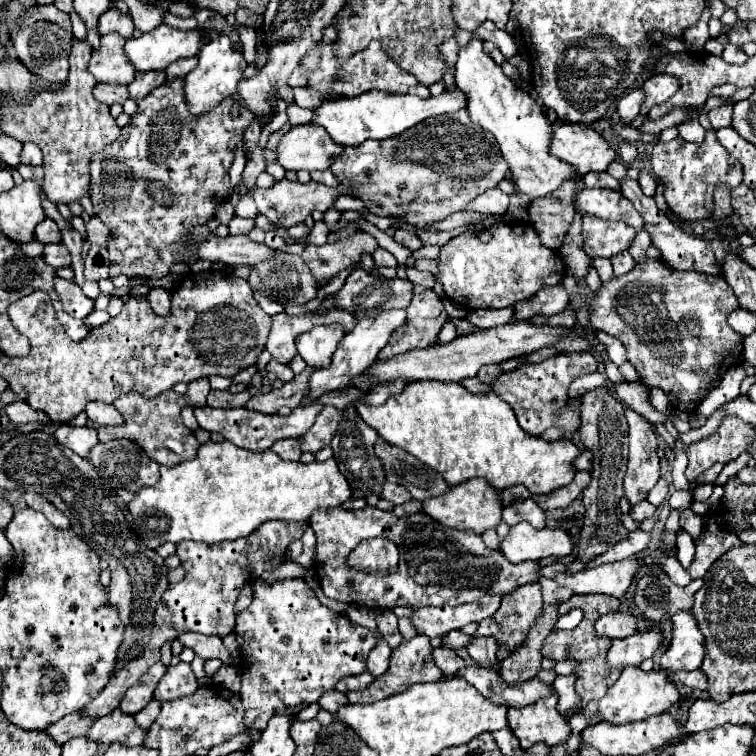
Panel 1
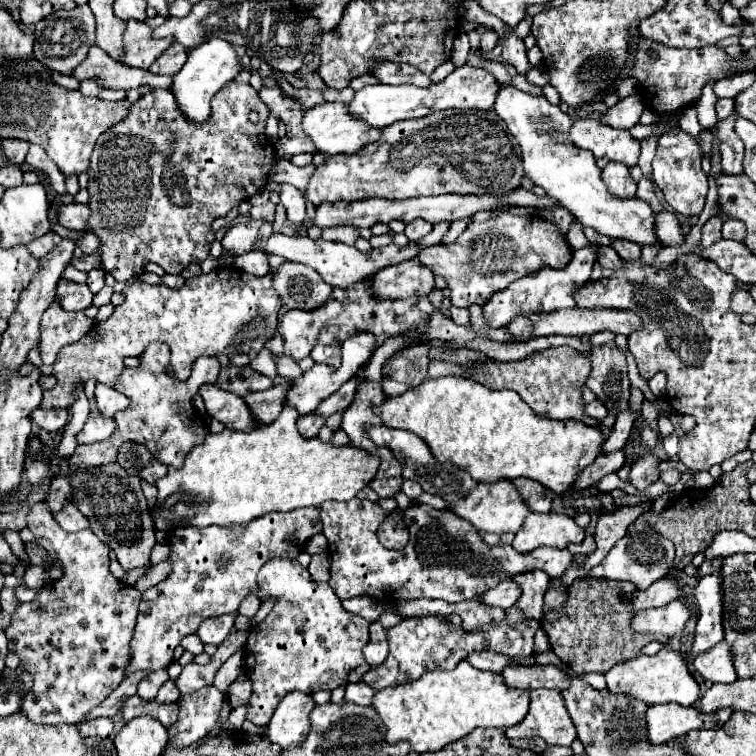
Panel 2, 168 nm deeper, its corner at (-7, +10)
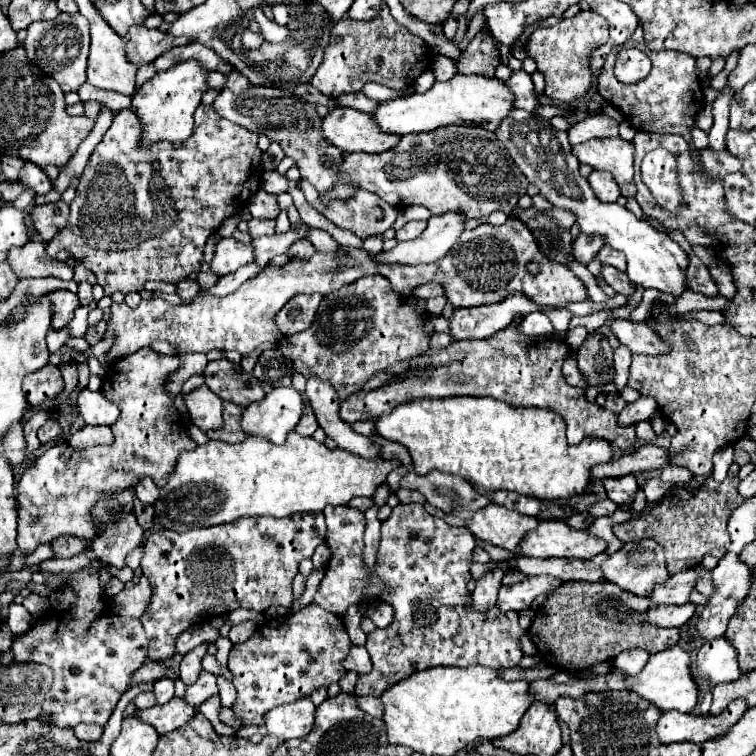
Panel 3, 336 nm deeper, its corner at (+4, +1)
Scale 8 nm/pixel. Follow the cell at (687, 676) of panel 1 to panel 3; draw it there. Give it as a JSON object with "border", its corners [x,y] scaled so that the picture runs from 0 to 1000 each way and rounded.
{"border":[[[958,841],[934,849],[923,862],[923,889],[929,897],[937,897],[942,907],[976,899],[981,886],[976,878],[976,862],[968,849],[963,849]]]}

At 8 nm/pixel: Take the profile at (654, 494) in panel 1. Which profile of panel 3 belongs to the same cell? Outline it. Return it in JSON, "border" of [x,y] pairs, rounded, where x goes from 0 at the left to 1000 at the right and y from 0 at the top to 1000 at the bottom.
{"border":[[[884,614],[884,616],[876,622],[873,632],[876,632],[878,638],[886,638],[886,640],[899,640],[899,638],[913,638],[918,630],[915,630],[915,624],[907,622],[905,616]]]}

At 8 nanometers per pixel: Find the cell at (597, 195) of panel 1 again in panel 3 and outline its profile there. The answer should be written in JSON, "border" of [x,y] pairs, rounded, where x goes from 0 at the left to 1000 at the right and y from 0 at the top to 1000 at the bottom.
{"border":[[[786,225],[780,233],[778,233],[778,241],[788,257],[788,262],[794,267],[815,267],[817,259],[820,259],[820,251],[815,246],[815,238],[810,235],[807,228],[799,228],[799,225]]]}

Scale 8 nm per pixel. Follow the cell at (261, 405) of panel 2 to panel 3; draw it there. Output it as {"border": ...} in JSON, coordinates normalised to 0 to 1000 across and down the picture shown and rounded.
{"border":[[[294,532],[296,537],[296,563],[291,569],[275,569],[272,577],[278,582],[294,582],[294,585],[320,585],[328,579],[328,574],[323,574],[317,569],[317,548],[320,548],[320,537],[312,537],[307,532]]]}

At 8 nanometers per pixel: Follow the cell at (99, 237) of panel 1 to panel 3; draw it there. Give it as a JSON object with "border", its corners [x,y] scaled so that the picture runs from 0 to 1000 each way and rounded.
{"border":[[[77,265],[71,270],[58,270],[58,272],[45,272],[42,278],[42,296],[45,304],[53,310],[56,317],[69,317],[82,302],[90,288],[90,272]]]}

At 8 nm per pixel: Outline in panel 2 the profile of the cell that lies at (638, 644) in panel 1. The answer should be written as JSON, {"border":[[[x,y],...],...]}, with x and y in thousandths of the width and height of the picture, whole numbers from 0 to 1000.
{"border":[[[888,795],[872,806],[843,811],[835,821],[835,832],[848,840],[877,840],[890,843],[903,835],[911,819],[911,806],[901,795]]]}

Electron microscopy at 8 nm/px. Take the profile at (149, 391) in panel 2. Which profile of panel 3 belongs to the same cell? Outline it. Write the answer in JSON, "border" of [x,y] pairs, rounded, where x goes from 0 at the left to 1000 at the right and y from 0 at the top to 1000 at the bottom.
{"border":[[[188,460],[172,471],[151,476],[135,503],[135,521],[159,540],[159,553],[148,561],[151,587],[148,590],[124,590],[111,595],[98,595],[90,587],[74,587],[61,593],[58,601],[40,616],[26,638],[24,638],[24,725],[29,733],[42,733],[45,725],[56,717],[69,717],[79,709],[103,709],[111,714],[127,712],[127,696],[122,690],[122,672],[138,653],[156,653],[169,643],[185,638],[185,632],[198,630],[204,640],[212,646],[222,638],[222,630],[230,624],[235,603],[243,595],[257,595],[259,587],[251,582],[246,573],[235,571],[228,566],[228,558],[235,553],[233,540],[222,521],[217,519],[220,497],[231,491],[238,483],[235,471],[214,471],[201,466],[198,460]]]}

